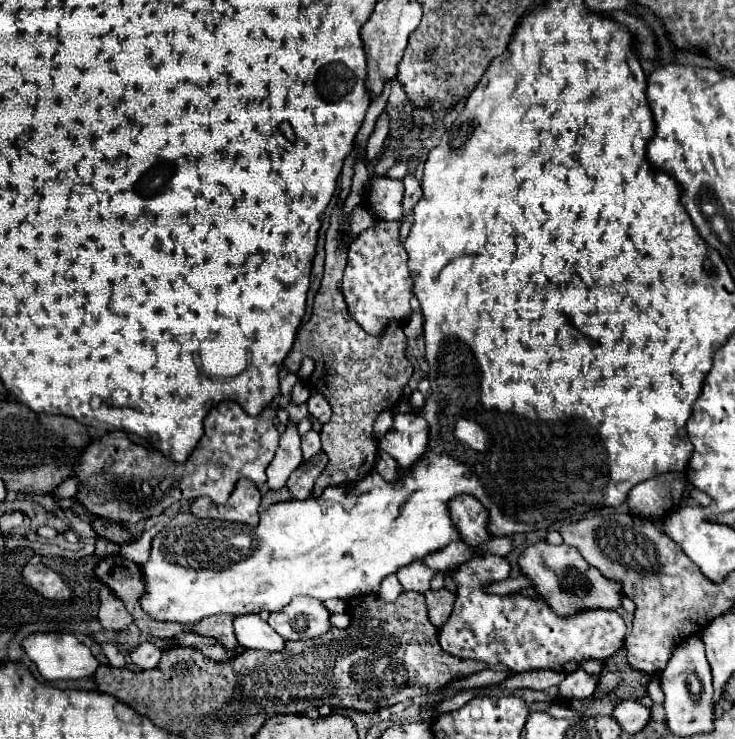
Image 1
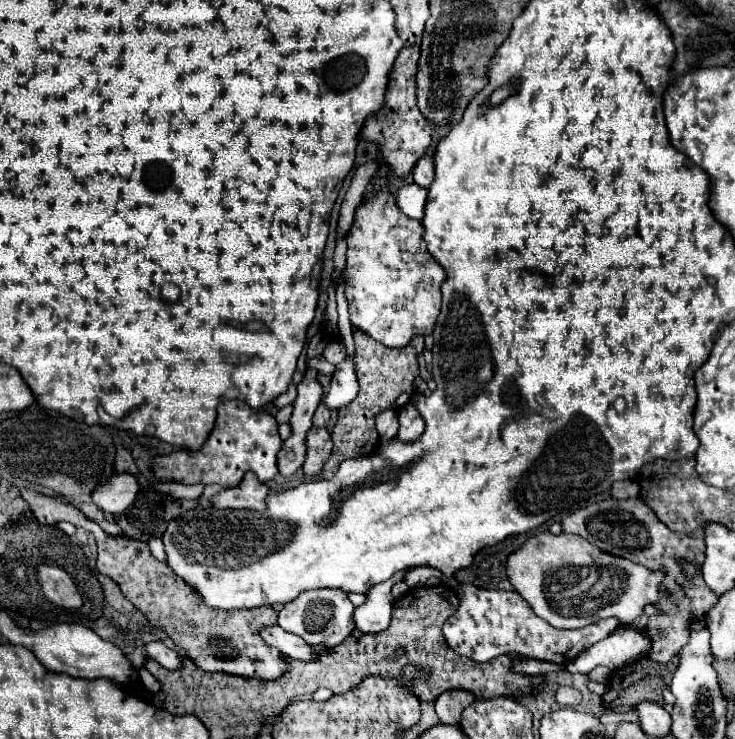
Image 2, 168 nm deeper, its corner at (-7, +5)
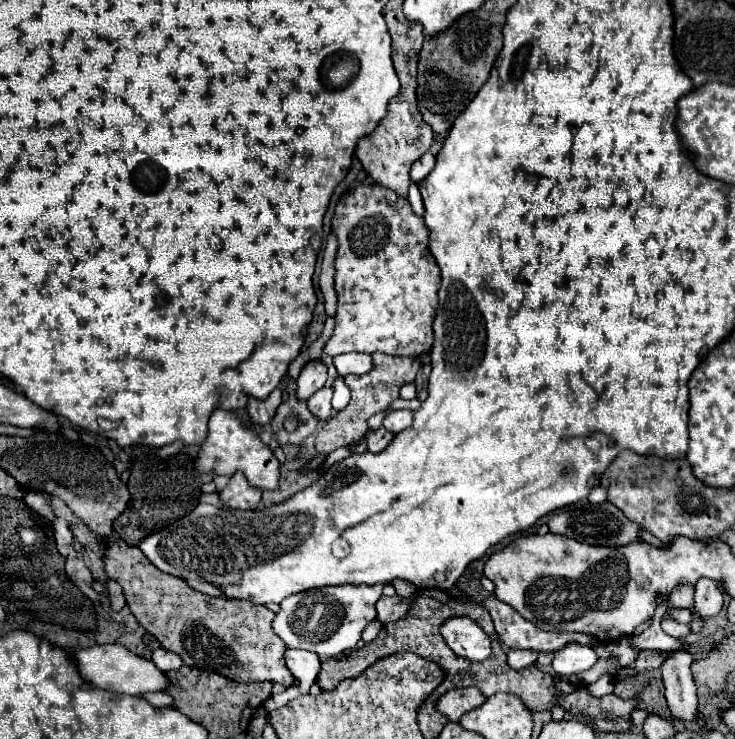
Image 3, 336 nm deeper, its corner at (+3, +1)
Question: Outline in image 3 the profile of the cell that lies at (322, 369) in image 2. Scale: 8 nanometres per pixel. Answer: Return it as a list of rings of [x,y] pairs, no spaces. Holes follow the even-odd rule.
[[[362,183],[348,191],[336,205],[332,231],[338,237],[334,289],[338,295],[336,327],[322,349],[322,355],[340,353],[388,353],[388,355],[422,355],[432,347],[432,321],[438,307],[438,289],[442,283],[440,269],[428,253],[428,229],[406,203],[382,185]]]

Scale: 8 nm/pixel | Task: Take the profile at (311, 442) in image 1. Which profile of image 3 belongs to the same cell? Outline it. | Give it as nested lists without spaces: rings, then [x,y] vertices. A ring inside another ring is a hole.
[[[330,385],[322,387],[320,391],[316,391],[316,393],[312,395],[312,399],[308,399],[308,409],[310,409],[310,413],[312,413],[318,421],[330,419],[330,413],[332,413],[330,399],[332,399],[332,387],[330,387]]]

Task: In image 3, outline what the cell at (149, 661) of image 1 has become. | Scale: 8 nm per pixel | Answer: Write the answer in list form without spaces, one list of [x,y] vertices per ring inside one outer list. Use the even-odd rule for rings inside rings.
[[[158,647],[158,649],[152,651],[152,663],[154,663],[160,671],[166,673],[166,671],[176,671],[176,669],[180,669],[182,659],[180,659],[176,653],[170,653],[170,651]]]

